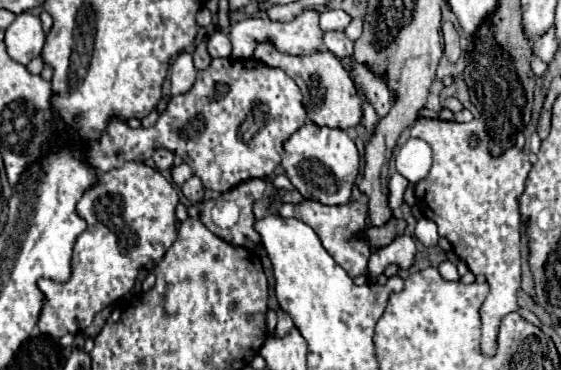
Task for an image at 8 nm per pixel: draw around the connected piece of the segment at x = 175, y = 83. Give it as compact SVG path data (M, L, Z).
M180 53L178 59L172 63L172 73L170 73L170 81L172 81L172 95L180 95L186 93L196 79L196 67L192 63L192 55L190 53Z

